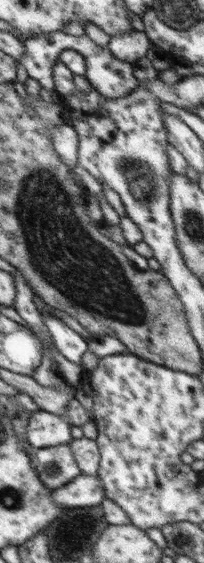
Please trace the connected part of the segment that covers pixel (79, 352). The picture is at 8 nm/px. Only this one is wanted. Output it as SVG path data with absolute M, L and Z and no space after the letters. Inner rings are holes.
M42 313L42 320L45 322L52 343L59 353L70 362L81 365L81 358L88 351L88 342L75 330L71 330L63 320L57 319L53 315Z

